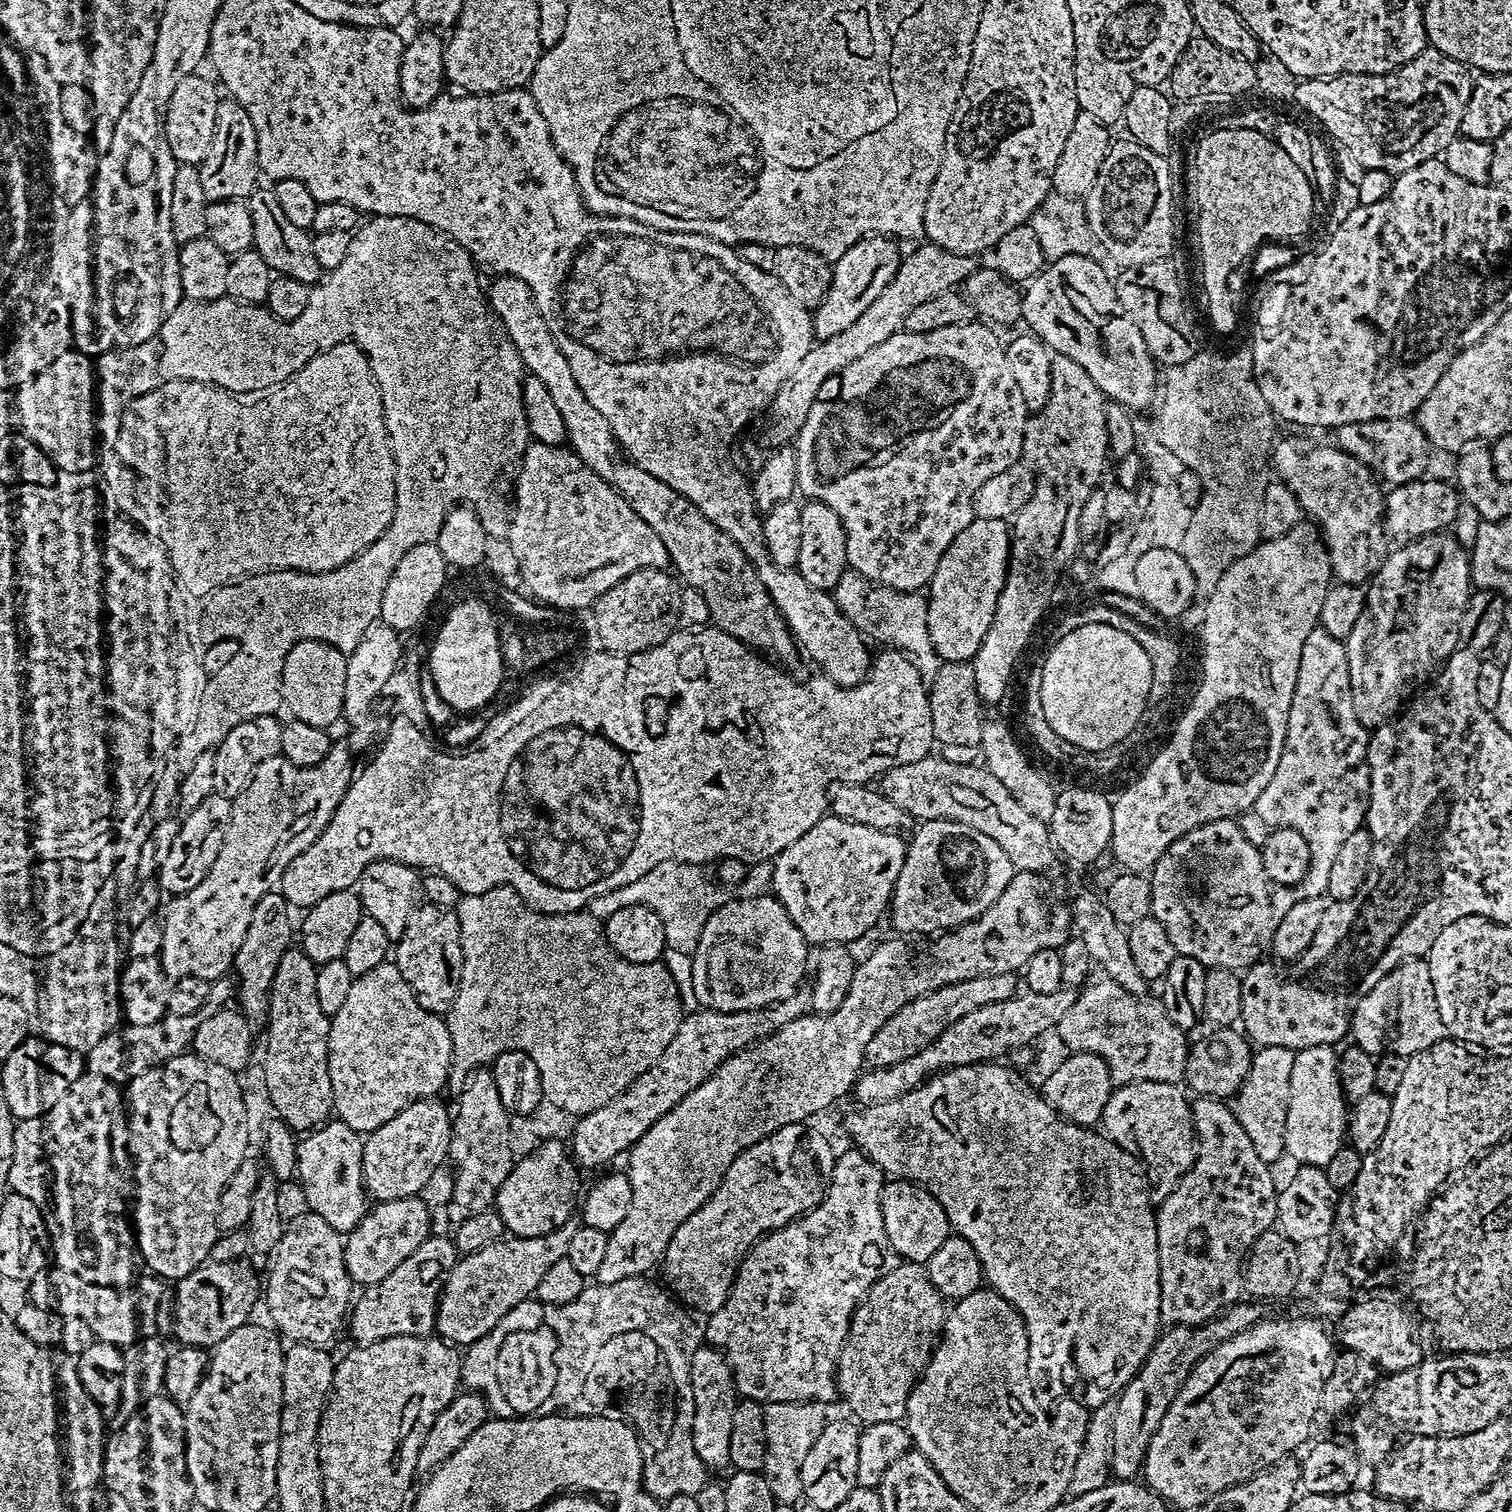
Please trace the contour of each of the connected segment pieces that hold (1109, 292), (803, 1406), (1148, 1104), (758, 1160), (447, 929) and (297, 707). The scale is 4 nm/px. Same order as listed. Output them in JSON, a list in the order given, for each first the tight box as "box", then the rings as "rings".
[{"box":[1020,254,1158,410],"rings":[[[1071,254],[1051,261],[1033,277],[1023,289],[1020,301],[1022,320],[1029,324],[1031,335],[1044,341],[1053,353],[1070,358],[1090,374],[1090,378],[1104,393],[1109,401],[1124,404],[1131,410],[1148,408],[1158,400],[1158,365],[1153,360],[1146,342],[1142,338],[1142,330],[1134,322],[1134,318],[1124,309],[1118,298],[1113,281],[1108,280],[1104,268],[1096,260],[1083,254]]]},{"box":[762,1400,830,1505],"rings":[[[786,1400],[764,1404],[766,1462],[762,1475],[766,1486],[770,1486],[773,1501],[795,1505],[803,1497],[802,1462],[806,1462],[810,1446],[818,1442],[818,1434],[822,1434],[824,1425],[830,1419],[829,1413],[824,1413],[824,1408],[823,1403],[814,1400]]]},{"box":[1103,1082,1196,1202],"rings":[[[1134,1082],[1113,1087],[1106,1102],[1103,1131],[1108,1139],[1143,1162],[1145,1179],[1152,1189],[1153,1199],[1158,1202],[1172,1193],[1196,1161],[1192,1104],[1184,1097],[1183,1091],[1185,1089],[1180,1084]]]},{"box":[662,1123,826,1314],"rings":[[[807,1123],[782,1126],[774,1134],[762,1138],[738,1154],[738,1158],[730,1162],[730,1170],[726,1170],[718,1190],[714,1190],[712,1197],[698,1210],[694,1210],[694,1214],[690,1214],[690,1218],[686,1218],[678,1230],[674,1230],[674,1238],[670,1238],[670,1246],[666,1246],[664,1251],[662,1269],[669,1276],[667,1287],[689,1309],[697,1308],[703,1314],[716,1312],[728,1297],[744,1255],[775,1228],[797,1220],[818,1206],[826,1187],[824,1136],[808,1127],[812,1126]]]},{"box":[394,903,464,1005],"rings":[[[417,903],[416,909],[410,914],[410,922],[406,922],[402,938],[395,941],[394,963],[425,1005],[451,1005],[460,985],[460,975],[464,965],[460,923],[455,911],[444,908],[441,904]]]},{"box":[280,640,347,726],"rings":[[[297,640],[296,644],[282,658],[280,678],[283,699],[292,703],[297,717],[309,720],[311,724],[332,726],[344,715],[344,695],[346,694],[347,655],[326,640]]]}]

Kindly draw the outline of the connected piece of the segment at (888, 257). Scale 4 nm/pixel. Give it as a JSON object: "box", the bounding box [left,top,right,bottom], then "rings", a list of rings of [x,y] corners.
{"box":[812,234,902,340],"rings":[[[869,234],[835,257],[831,265],[832,281],[812,318],[813,333],[820,340],[842,334],[846,326],[858,322],[858,318],[866,314],[866,309],[872,305],[874,298],[878,298],[878,294],[882,294],[882,290],[890,286],[890,278],[894,278],[902,259],[902,252],[896,249],[896,244],[897,241],[887,235]]]}

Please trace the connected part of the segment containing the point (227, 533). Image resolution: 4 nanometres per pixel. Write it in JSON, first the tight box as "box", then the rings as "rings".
{"box":[114,342,396,594],"rings":[[[337,342],[310,358],[310,362],[289,380],[263,392],[239,392],[236,396],[228,396],[228,392],[216,392],[216,388],[208,388],[208,384],[160,384],[135,396],[128,404],[114,445],[115,452],[132,471],[132,496],[137,506],[161,528],[156,527],[162,533],[183,587],[204,590],[208,594],[215,593],[215,588],[222,587],[227,580],[235,581],[263,570],[295,568],[311,574],[333,572],[369,548],[388,529],[396,509],[396,463],[390,428],[384,421],[384,393],[382,385],[376,381],[373,361],[356,342]]]}

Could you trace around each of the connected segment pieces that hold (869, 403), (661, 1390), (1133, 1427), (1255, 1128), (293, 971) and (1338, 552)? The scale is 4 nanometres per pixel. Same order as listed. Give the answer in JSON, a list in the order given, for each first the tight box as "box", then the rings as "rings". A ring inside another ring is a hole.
[{"box":[794,322,1030,592],"rings":[[[965,322],[958,326],[942,326],[942,330],[930,330],[929,332],[906,332],[898,331],[890,338],[886,338],[886,342],[878,342],[878,346],[874,346],[874,350],[866,350],[866,354],[862,354],[862,358],[854,358],[854,362],[850,362],[850,366],[846,366],[838,374],[840,380],[840,389],[837,390],[836,396],[832,396],[829,400],[825,398],[817,398],[810,406],[810,414],[806,414],[806,422],[802,426],[802,430],[798,433],[794,441],[796,449],[796,457],[798,458],[798,474],[796,475],[796,487],[801,493],[805,492],[808,500],[817,500],[826,506],[830,506],[830,510],[834,510],[834,514],[838,514],[838,518],[844,527],[846,534],[846,558],[848,559],[849,569],[858,574],[862,574],[866,579],[872,581],[877,586],[885,588],[897,588],[899,592],[920,592],[927,589],[931,585],[934,574],[938,570],[938,562],[942,562],[942,554],[946,554],[946,550],[950,550],[950,542],[954,542],[954,538],[958,538],[958,534],[962,534],[962,530],[966,530],[966,526],[970,526],[972,520],[977,519],[975,510],[975,498],[979,490],[994,475],[1001,474],[1010,466],[1014,466],[1022,460],[1025,455],[1024,438],[1026,429],[1024,427],[1030,424],[1030,413],[1026,402],[1022,398],[1022,393],[1018,391],[1018,382],[1014,382],[1014,370],[1010,370],[1010,362],[1005,345],[1000,344],[1000,340],[991,332],[989,325],[984,322],[976,322],[980,324],[972,324],[973,322]]]},{"box":[550,1275,710,1502],"rings":[[[647,1275],[631,1276],[630,1278],[622,1278],[622,1282],[610,1282],[609,1284],[601,1284],[599,1282],[589,1283],[582,1290],[582,1294],[578,1294],[578,1298],[574,1298],[565,1304],[550,1304],[550,1324],[554,1326],[554,1367],[562,1372],[562,1376],[554,1376],[554,1387],[550,1389],[551,1411],[556,1414],[567,1414],[569,1416],[590,1416],[593,1414],[603,1413],[613,1404],[616,1408],[621,1408],[625,1412],[623,1415],[627,1417],[633,1428],[636,1429],[636,1435],[640,1437],[640,1453],[644,1459],[644,1488],[657,1500],[663,1502],[674,1498],[674,1494],[690,1494],[696,1496],[698,1490],[702,1490],[704,1484],[709,1483],[710,1469],[706,1467],[702,1458],[698,1458],[698,1450],[694,1450],[694,1438],[692,1437],[692,1427],[694,1426],[694,1390],[690,1382],[690,1362],[694,1350],[698,1347],[696,1340],[696,1324],[691,1320],[689,1309],[675,1295],[670,1294],[667,1287],[659,1288],[656,1284],[648,1281]],[[576,1347],[578,1351],[584,1355],[584,1364],[580,1361],[580,1356],[570,1349]],[[583,1368],[596,1379],[596,1384],[588,1385],[588,1380],[584,1377]],[[566,1386],[572,1386],[568,1390],[568,1394],[559,1394],[560,1390],[564,1390]]]},{"box":[1112,1303,1266,1481],"rings":[[[1234,1303],[1225,1308],[1219,1316],[1206,1320],[1202,1324],[1168,1326],[1157,1335],[1156,1345],[1150,1350],[1148,1357],[1144,1359],[1144,1365],[1136,1371],[1134,1378],[1130,1378],[1128,1385],[1120,1391],[1120,1395],[1114,1401],[1116,1409],[1114,1410],[1114,1430],[1112,1431],[1112,1476],[1116,1480],[1135,1481],[1141,1475],[1144,1459],[1146,1458],[1146,1450],[1150,1446],[1150,1438],[1154,1438],[1162,1418],[1166,1418],[1166,1410],[1170,1406],[1170,1402],[1174,1402],[1174,1398],[1178,1398],[1178,1390],[1182,1390],[1186,1378],[1194,1370],[1196,1363],[1208,1352],[1213,1352],[1222,1342],[1234,1338],[1240,1332],[1250,1330],[1261,1320],[1265,1319],[1266,1312],[1264,1312],[1265,1305],[1263,1303],[1244,1303]]]},{"box":[1231,1046,1296,1166],"rings":[[[1263,1046],[1253,1055],[1252,1065],[1242,1082],[1240,1089],[1236,1091],[1234,1103],[1231,1105],[1233,1114],[1242,1122],[1242,1130],[1246,1130],[1250,1137],[1250,1143],[1254,1145],[1254,1151],[1258,1158],[1270,1166],[1275,1165],[1275,1160],[1286,1152],[1286,1110],[1290,1102],[1290,1074],[1294,1067],[1296,1052],[1287,1049],[1286,1046]]]},{"box":[264,947,336,1134],"rings":[[[303,947],[288,948],[286,954],[282,954],[282,962],[278,962],[272,990],[268,993],[268,1045],[264,1048],[264,1084],[272,1095],[273,1106],[280,1108],[279,1115],[300,1134],[307,1133],[329,1119],[333,1115],[336,1098],[328,1061],[328,1035],[332,1021],[329,1013],[324,1012],[322,1002],[318,1002],[317,967],[316,961],[310,959]]]},{"box":[1270,436,1390,586],"rings":[[[1296,436],[1275,441],[1270,464],[1275,479],[1294,490],[1303,515],[1320,529],[1328,547],[1333,577],[1341,584],[1357,586],[1371,581],[1390,551],[1385,519],[1386,492],[1380,489],[1381,481],[1372,469],[1337,448],[1335,443],[1312,445]]]}]

